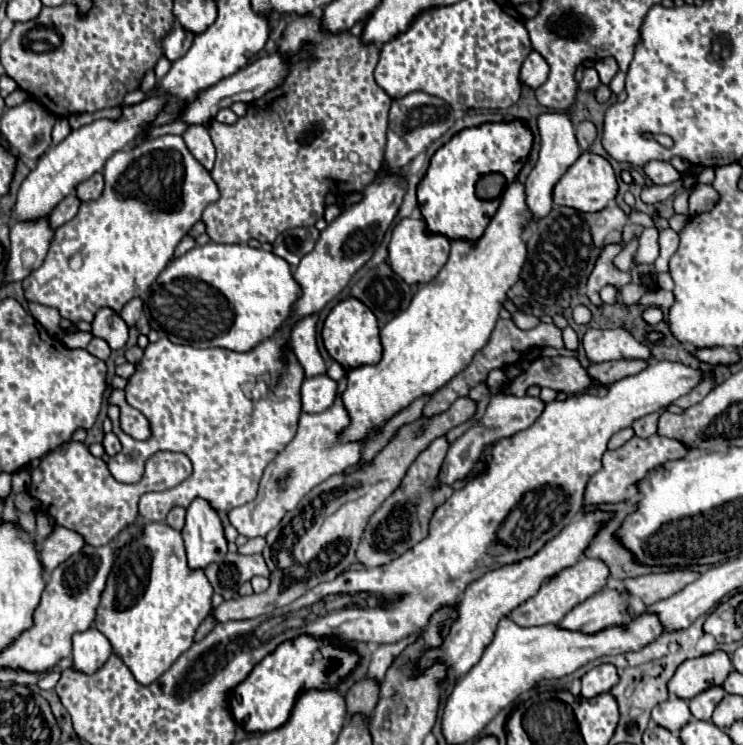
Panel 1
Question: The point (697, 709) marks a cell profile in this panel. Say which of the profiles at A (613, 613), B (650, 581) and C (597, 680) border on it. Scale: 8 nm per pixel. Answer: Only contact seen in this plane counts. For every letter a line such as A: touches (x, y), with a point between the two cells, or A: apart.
A: apart
B: apart
C: apart

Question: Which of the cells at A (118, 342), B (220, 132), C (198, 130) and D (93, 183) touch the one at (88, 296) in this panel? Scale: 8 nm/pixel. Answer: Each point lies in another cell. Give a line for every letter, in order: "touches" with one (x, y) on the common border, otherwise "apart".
A: touches (102, 307)
B: touches (217, 198)
C: touches (193, 155)
D: touches (101, 192)

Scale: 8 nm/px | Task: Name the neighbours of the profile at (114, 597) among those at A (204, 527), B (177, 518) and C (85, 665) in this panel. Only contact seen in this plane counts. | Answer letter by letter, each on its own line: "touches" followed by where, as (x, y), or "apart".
A: touches (186, 554)
B: touches (172, 527)
C: touches (104, 636)

